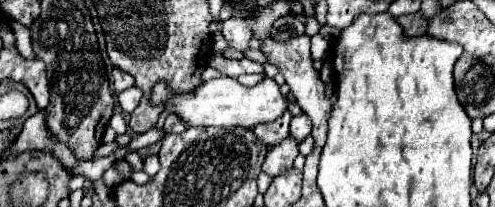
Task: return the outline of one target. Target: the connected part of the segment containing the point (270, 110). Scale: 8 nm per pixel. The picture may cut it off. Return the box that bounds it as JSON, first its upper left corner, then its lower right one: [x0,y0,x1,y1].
[152,76,290,128]

